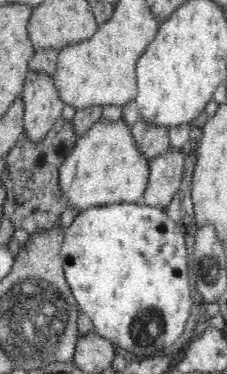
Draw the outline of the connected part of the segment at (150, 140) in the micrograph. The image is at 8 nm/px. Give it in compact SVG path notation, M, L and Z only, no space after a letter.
M138 117L138 120L130 128L136 149L140 150L142 157L148 162L167 152L169 148L169 129L163 126L148 124Z

